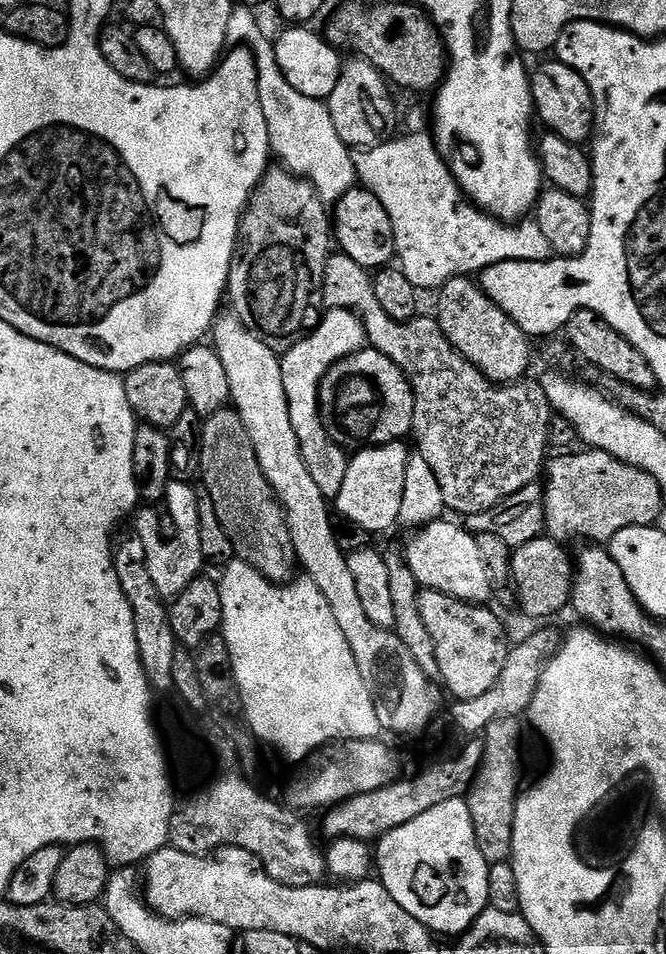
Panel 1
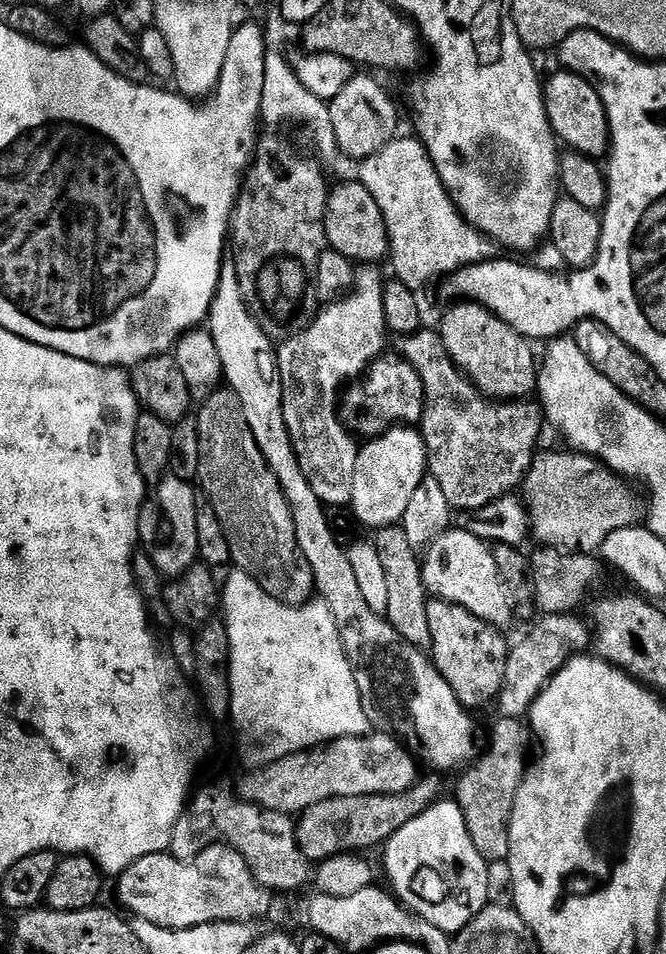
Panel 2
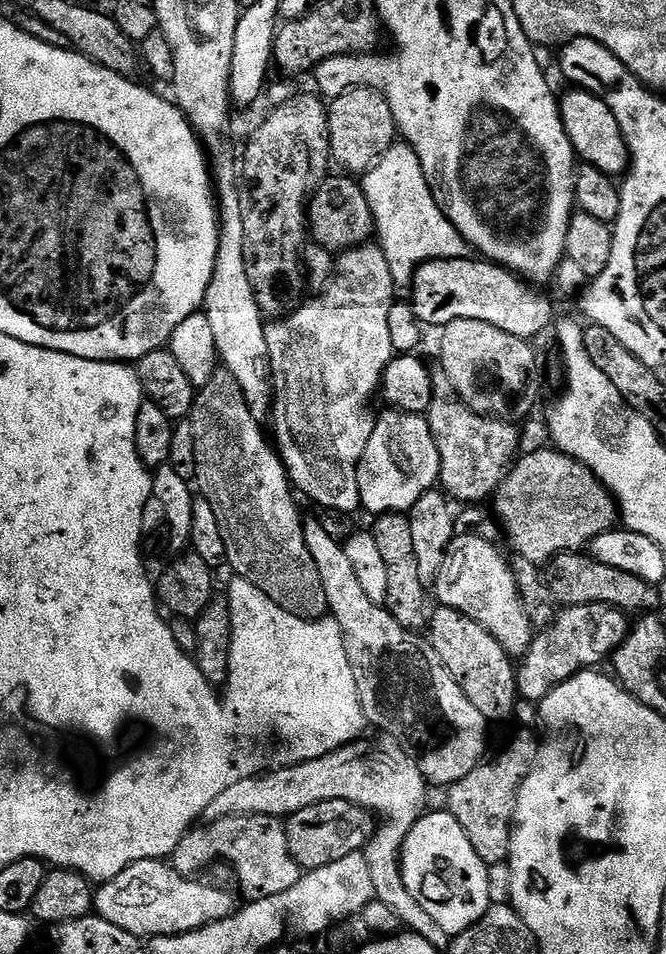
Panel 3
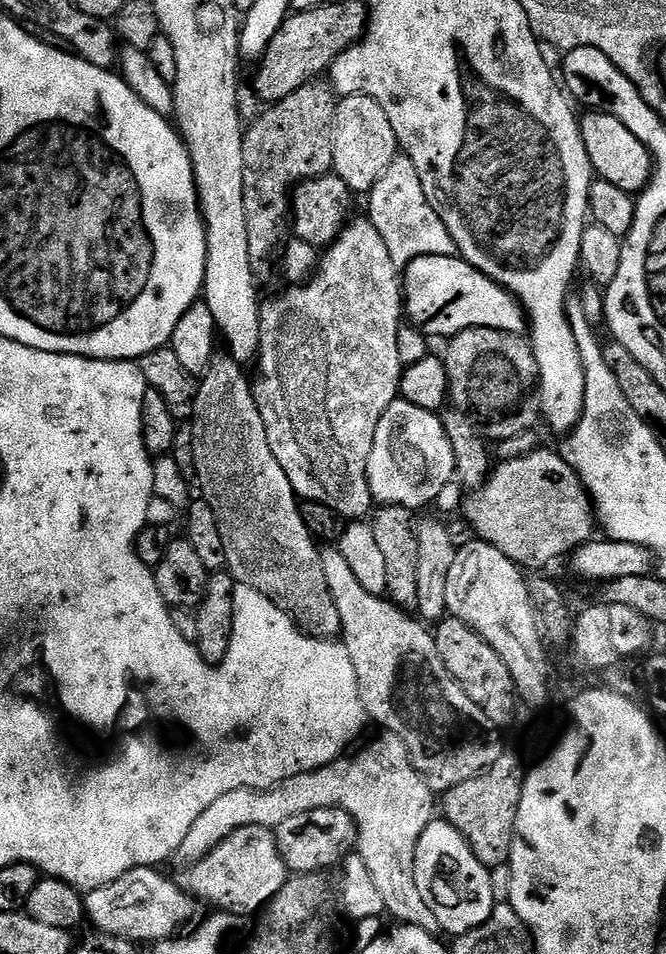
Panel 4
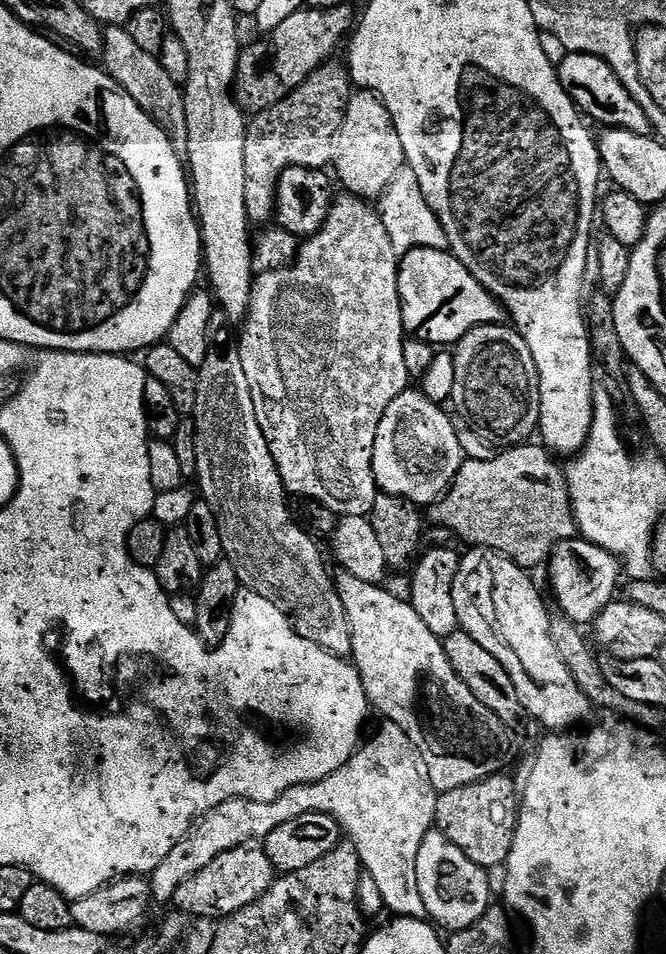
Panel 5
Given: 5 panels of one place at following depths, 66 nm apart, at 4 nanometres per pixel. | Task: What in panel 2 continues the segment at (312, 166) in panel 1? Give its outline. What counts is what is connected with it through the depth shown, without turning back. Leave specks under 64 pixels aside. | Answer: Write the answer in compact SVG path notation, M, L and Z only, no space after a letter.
M269 50L266 54L266 78L262 85L262 106L260 107L260 118L265 125L269 124L269 129L280 130L283 124L302 124L312 135L312 144L320 151L321 159L330 160L335 155L339 155L337 139L334 135L334 124L330 119L328 104L322 98L318 98L314 94L310 94L310 90L306 90L306 86L302 86L302 82L298 78L295 67L283 56L282 53L276 50Z

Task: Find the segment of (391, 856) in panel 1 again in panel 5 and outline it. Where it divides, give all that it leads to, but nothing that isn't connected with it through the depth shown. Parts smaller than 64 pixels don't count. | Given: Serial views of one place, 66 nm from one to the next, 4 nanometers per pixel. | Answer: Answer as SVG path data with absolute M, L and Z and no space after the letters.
M438 830L426 834L422 850L418 850L416 873L418 890L422 894L422 902L426 902L428 916L441 929L448 928L449 933L460 932L478 922L490 906L487 871L470 862L470 858L466 858L466 854L458 850L458 846L447 843Z

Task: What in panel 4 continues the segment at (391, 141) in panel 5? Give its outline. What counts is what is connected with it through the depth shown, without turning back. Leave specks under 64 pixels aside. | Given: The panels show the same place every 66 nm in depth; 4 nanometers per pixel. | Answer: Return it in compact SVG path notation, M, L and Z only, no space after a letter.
M345 96L336 105L336 125L332 127L331 171L353 194L371 192L380 177L398 155L396 135L386 118L386 110L369 96Z

